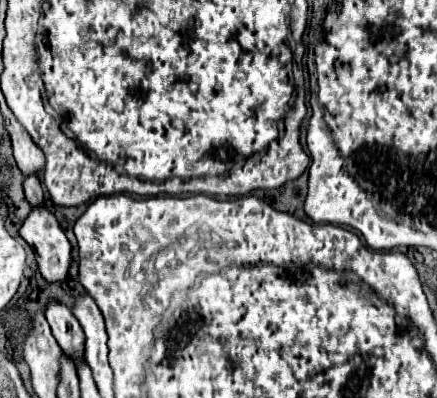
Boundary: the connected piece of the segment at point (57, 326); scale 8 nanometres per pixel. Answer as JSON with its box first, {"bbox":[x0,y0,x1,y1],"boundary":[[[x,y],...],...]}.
{"bbox":[46,302,84,362],"boundary":[[[50,302],[46,306],[46,320],[52,328],[52,336],[64,350],[64,354],[72,362],[84,360],[84,332],[76,320],[76,316],[70,312],[70,308]]]}

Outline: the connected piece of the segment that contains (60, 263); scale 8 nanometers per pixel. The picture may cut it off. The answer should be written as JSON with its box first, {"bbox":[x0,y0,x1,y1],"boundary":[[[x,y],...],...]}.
{"bbox":[20,208,72,282],"boundary":[[[32,208],[20,236],[34,248],[38,270],[46,282],[64,282],[70,268],[72,246],[48,208]]]}

